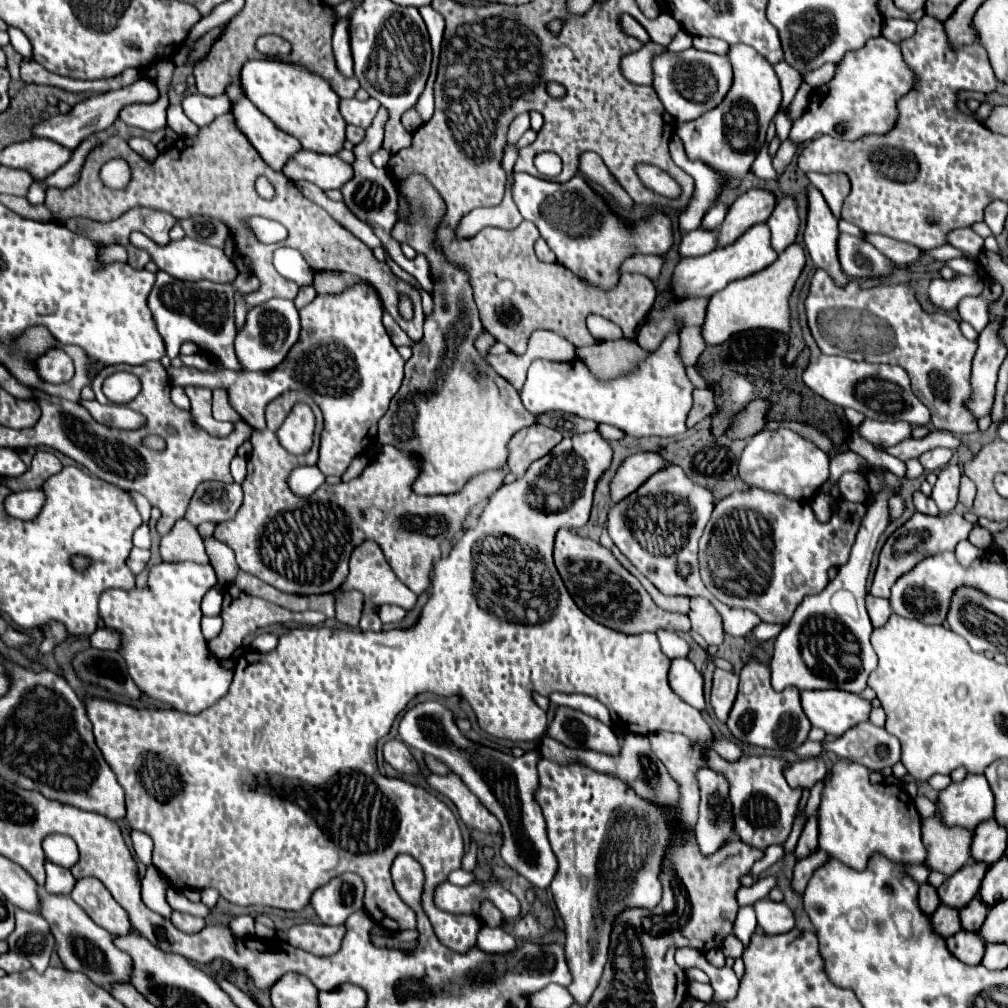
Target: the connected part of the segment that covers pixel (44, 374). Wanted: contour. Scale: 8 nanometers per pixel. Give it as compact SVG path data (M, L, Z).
M49 350L37 360L37 370L43 380L61 384L69 382L73 376L73 362L63 350Z

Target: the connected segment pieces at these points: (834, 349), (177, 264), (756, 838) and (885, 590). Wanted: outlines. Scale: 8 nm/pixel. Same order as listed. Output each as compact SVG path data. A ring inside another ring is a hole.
M817 270L813 280L811 280L811 288L805 300L805 308L807 308L807 320L809 320L809 328L813 332L815 342L819 344L822 354L825 356L845 356L845 358L853 358L853 360L865 360L865 362L887 362L887 364L897 364L901 368L905 368L905 372L911 378L913 384L913 392L917 394L919 400L925 402L925 406L931 410L931 422L937 430L947 430L953 434L969 434L969 432L977 432L977 418L967 410L967 402L971 398L971 360L975 354L975 342L967 340L961 330L959 330L959 322L955 318L951 318L949 314L927 314L919 302L915 300L913 290L907 284L899 284L899 286L877 286L877 288L869 288L863 290L859 288L857 282L847 284L845 288L837 288L831 280L829 274ZM837 314L839 320L841 316L849 316L849 324L845 324L845 328L851 328L857 332L857 338L847 338L841 340L835 334L845 334L845 332L837 332ZM859 320L869 322L869 346L863 344L863 328L859 326Z
M131 234L131 244L149 250L153 262L159 266L159 270L165 270L167 274L179 278L179 280L213 280L213 282L233 282L237 276L235 266L231 260L223 254L223 250L213 248L209 244L197 244L197 240L179 240L179 242L169 242L167 246L155 246L151 240L143 234Z
M709 750L709 766L717 772L723 772L731 786L729 798L735 814L735 832L743 842L753 844L759 850L771 844L783 844L787 840L797 804L801 800L801 790L793 790L783 776L785 764L787 762L783 758L775 756L747 756L729 764Z
M915 512L909 522L905 522L899 530L895 530L889 540L885 542L881 554L879 554L879 566L871 584L869 594L879 596L879 598L889 598L891 596L891 586L899 576L903 576L909 568L913 568L917 562L921 562L927 556L933 556L937 552L949 552L955 550L955 546L965 540L975 524L967 522L961 514L949 512L949 514L939 514L939 516L927 516L921 512Z

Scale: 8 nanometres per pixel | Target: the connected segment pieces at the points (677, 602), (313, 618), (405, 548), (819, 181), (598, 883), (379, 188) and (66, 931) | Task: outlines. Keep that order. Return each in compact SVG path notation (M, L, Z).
M635 566L631 568L631 574L645 586L645 590L651 594L651 598L653 598L663 610L673 610L673 612L681 612L681 614L687 614L687 612L689 612L689 598L685 598L685 596L665 596L665 594L661 594Z
M231 594L231 602L223 604L221 618L223 618L223 630L221 630L221 634L217 638L213 638L213 640L207 642L209 652L217 660L229 658L235 652L235 648L241 646L243 638L247 634L253 634L257 628L265 628L265 626L271 626L271 624L277 624L277 622L295 622L295 624L315 626L315 624L321 624L325 620L325 615L321 612L289 612L289 610L279 608L279 606L275 606L275 604L267 602L267 600L261 600L261 598L251 598L247 594L239 594L239 596Z
M285 392L283 396L275 398L267 406L267 430L253 432L253 436L251 436L253 454L247 460L249 462L247 464L249 472L243 480L245 502L243 502L243 506L239 508L239 512L233 520L217 524L215 538L221 540L223 544L229 544L235 550L239 568L243 572L249 572L249 574L261 578L263 582L275 586L277 590L297 592L301 596L327 594L327 592L337 590L347 578L347 572L349 572L347 564L349 564L351 550L357 544L361 544L363 540L371 538L383 548L383 552L385 552L387 560L391 562L391 568L397 574L397 578L405 586L409 586L415 594L423 594L425 590L431 588L433 564L459 538L459 534L463 532L463 522L469 514L469 510L473 508L473 504L487 500L489 494L493 494L495 490L499 490L503 486L507 466L501 468L501 470L487 470L487 472L481 472L477 476L471 476L461 492L455 492L455 494L449 494L449 496L419 496L411 490L411 486L417 480L417 476L421 474L421 466L423 466L421 456L413 454L413 452L401 452L399 448L393 448L393 446L383 446L381 456L377 456L377 460L371 460L367 464L367 468L361 472L361 476L357 476L349 482L337 484L337 486L323 484L315 490L315 494L311 494L307 498L299 498L287 488L287 482L285 482L289 472L299 466L299 456L289 454L279 444L277 430L281 428L287 414L289 414L289 410L301 400L305 404L309 404L313 414L315 414L315 436L313 436L312 447L305 454L305 457L310 458L310 462L318 461L320 436L321 430L323 430L321 410L303 392Z
M843 172L837 174L807 173L810 183L820 190L831 212L839 218L845 196L849 194L849 178Z
M661 732L659 734L659 756L665 764L671 778L679 784L679 802L675 808L661 808L651 800L645 800L635 794L625 782L615 776L601 774L591 770L585 764L569 764L561 766L553 760L541 758L537 762L539 774L539 788L535 790L535 800L539 802L543 816L547 820L547 834L551 840L551 848L559 860L559 870L551 882L551 892L559 914L565 922L567 932L567 964L573 976L569 984L569 992L573 994L575 1002L585 1006L595 992L609 952L609 936L613 930L615 918L627 908L655 908L661 902L661 864L665 860L665 852L673 844L677 832L681 832L683 840L689 840L689 830L697 822L697 804L699 804L699 784L697 772L707 768L707 752L705 746L689 740L683 734Z
M379 108L377 116L373 118L373 124L367 128L365 140L355 146L355 156L357 156L357 162L353 164L355 176L353 176L353 180L349 180L349 184L345 184L345 186L341 188L343 200L345 200L345 204L349 206L349 210L351 210L359 220L367 222L367 224L373 228L373 232L377 234L377 238L383 242L387 256L389 256L393 262L397 262L405 272L409 272L411 276L415 276L417 282L419 282L427 292L431 292L433 286L431 286L431 276L429 276L429 262L425 260L425 256L418 254L414 259L406 258L403 256L401 248L399 248L397 240L391 238L391 230L393 230L393 226L395 226L395 222L397 222L397 214L399 214L399 212L397 212L399 192L397 192L397 188L395 188L395 184L393 184L393 178L391 178L389 170L379 170L379 168L375 168L375 166L371 164L371 154L373 154L373 152L381 146L381 142L383 142L383 124L385 124L385 122L387 122L387 112L385 112L385 108Z
M39 890L39 914L49 922L51 934L55 938L57 954L67 970L77 970L89 976L95 984L109 990L117 982L127 982L131 960L113 944L113 936L97 926L89 916L85 916L85 910L79 908L71 896L65 894L49 894L47 890Z

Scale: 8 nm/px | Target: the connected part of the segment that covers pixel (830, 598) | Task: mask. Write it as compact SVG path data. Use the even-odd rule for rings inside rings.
M887 488L869 496L869 516L865 516L865 524L861 524L857 532L847 564L839 568L837 576L823 592L805 596L803 604L797 606L793 620L777 636L771 660L771 678L777 692L787 686L797 686L801 690L839 688L861 694L867 688L867 678L877 668L877 654L869 642L873 626L865 610L865 582L877 540L889 524L889 518L885 516L885 500L889 500L889 496L893 496L893 492Z

